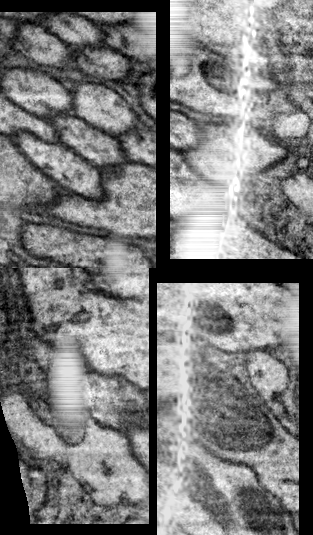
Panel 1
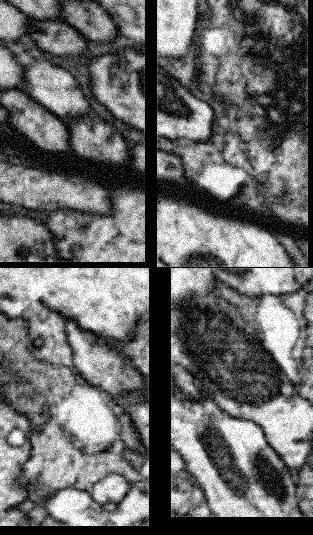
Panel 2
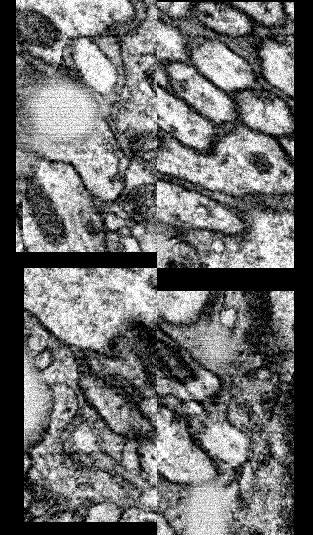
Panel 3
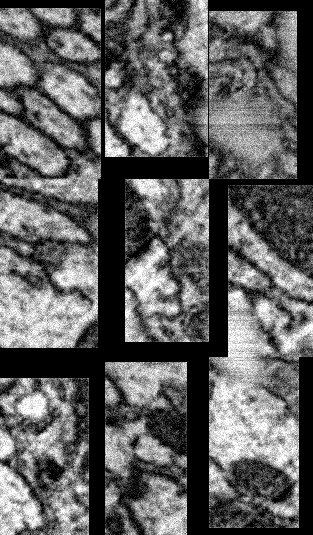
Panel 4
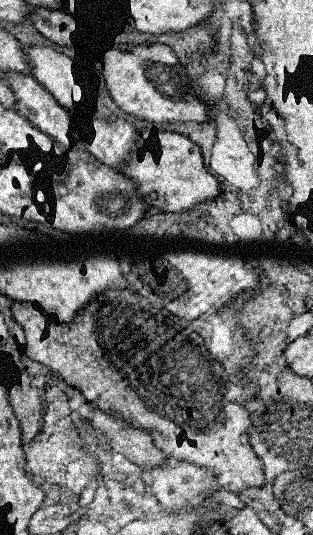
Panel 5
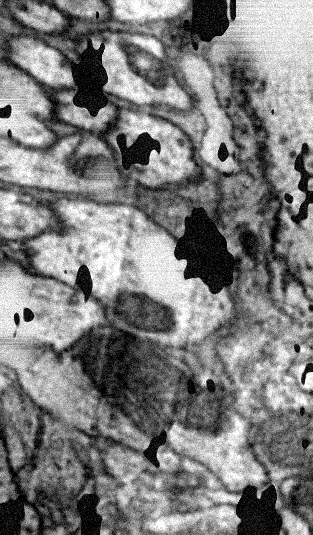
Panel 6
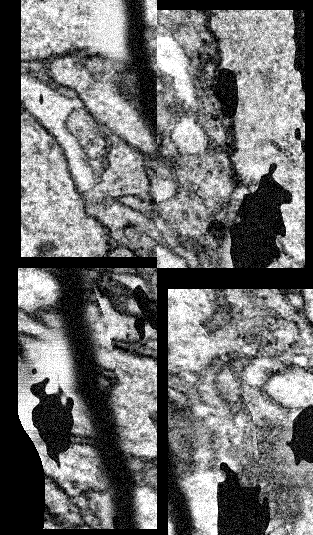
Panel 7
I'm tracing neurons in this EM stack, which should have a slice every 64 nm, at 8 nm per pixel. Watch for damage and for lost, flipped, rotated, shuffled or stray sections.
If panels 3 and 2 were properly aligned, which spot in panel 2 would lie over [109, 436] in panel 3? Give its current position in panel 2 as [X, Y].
[112, 412]

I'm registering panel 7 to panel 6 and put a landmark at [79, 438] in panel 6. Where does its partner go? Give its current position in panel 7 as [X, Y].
[147, 157]

